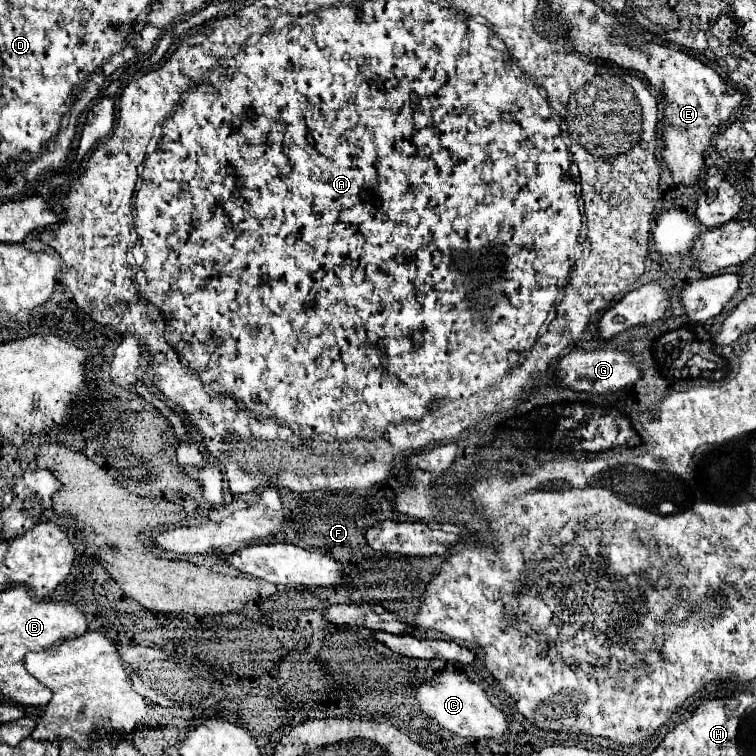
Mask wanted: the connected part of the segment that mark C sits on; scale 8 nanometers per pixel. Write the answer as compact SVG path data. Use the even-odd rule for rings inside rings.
M444 672L438 678L424 682L417 690L416 700L424 714L432 716L444 730L454 734L472 738L498 738L508 732L506 714L490 702L480 684L472 682L460 672Z

